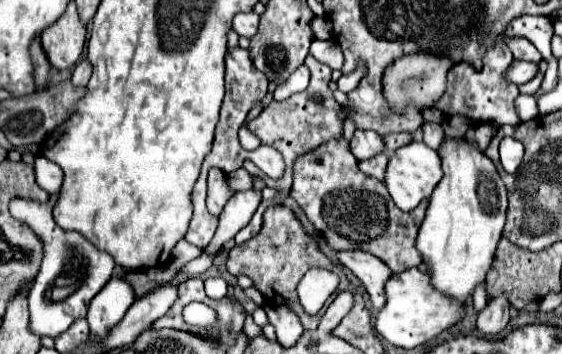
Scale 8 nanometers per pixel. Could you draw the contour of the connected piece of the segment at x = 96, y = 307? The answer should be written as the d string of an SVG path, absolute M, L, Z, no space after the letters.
M113 275L107 285L93 297L87 313L87 321L97 337L105 337L113 325L123 319L123 313L135 303L133 287L119 275Z

